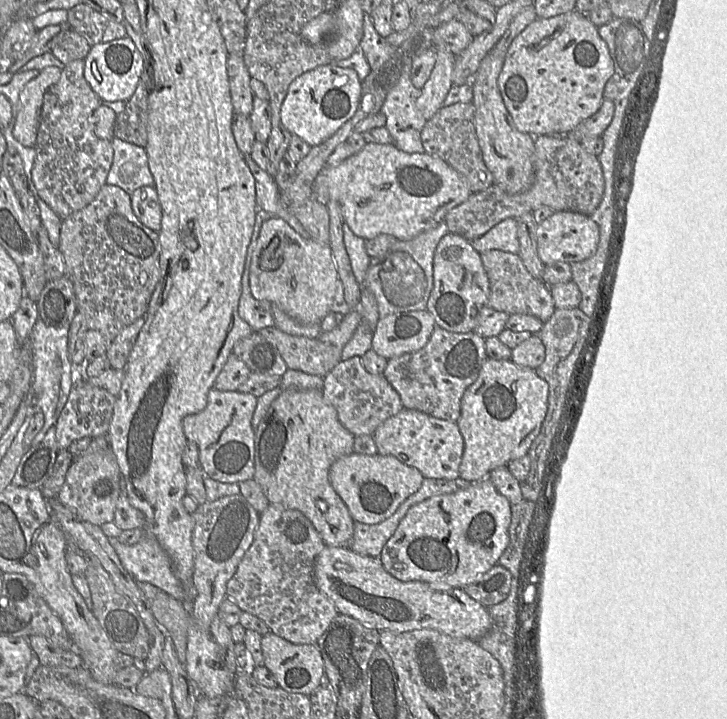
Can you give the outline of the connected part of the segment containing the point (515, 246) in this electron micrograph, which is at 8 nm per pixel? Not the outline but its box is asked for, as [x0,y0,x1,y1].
[471,218,520,254]

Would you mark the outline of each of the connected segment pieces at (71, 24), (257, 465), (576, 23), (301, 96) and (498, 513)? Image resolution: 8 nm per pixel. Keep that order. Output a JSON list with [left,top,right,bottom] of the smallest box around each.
[[67,4,108,46],[254,389,355,547],[498,10,614,137],[280,63,361,146],[380,477,511,588]]

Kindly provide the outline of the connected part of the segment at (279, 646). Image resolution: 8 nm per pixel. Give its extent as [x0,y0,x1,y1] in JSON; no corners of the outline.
[261,631,325,695]

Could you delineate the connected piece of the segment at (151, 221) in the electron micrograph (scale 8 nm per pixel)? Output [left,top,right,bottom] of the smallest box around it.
[130,186,162,232]

